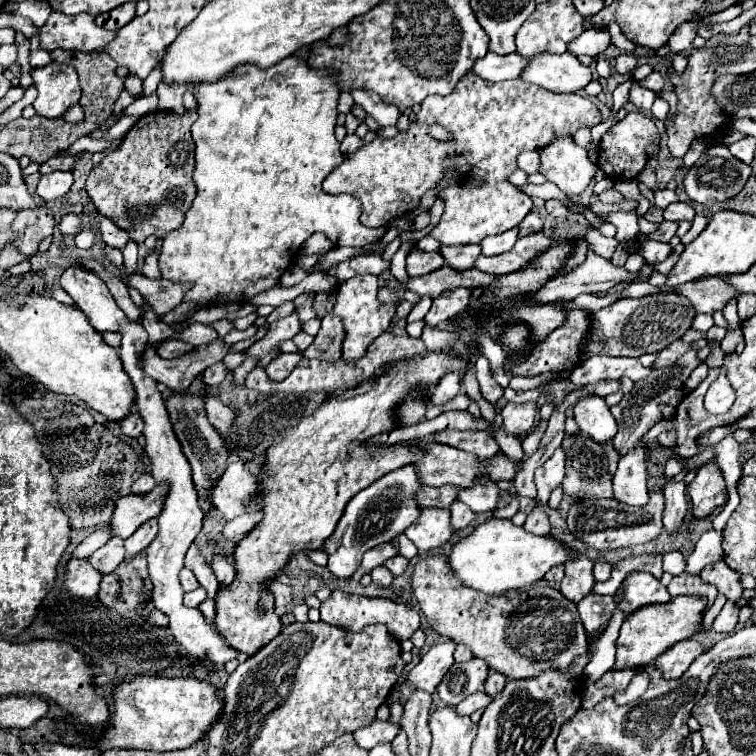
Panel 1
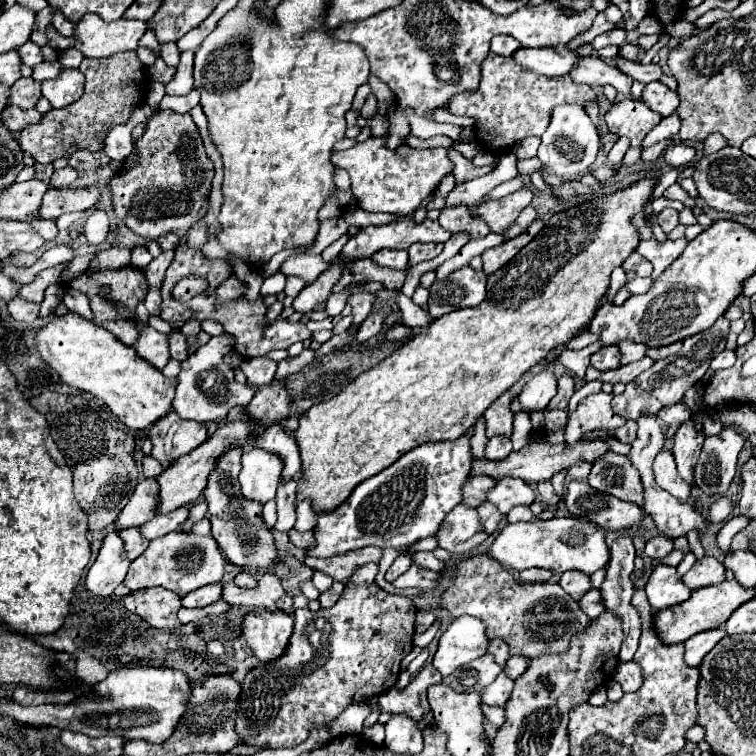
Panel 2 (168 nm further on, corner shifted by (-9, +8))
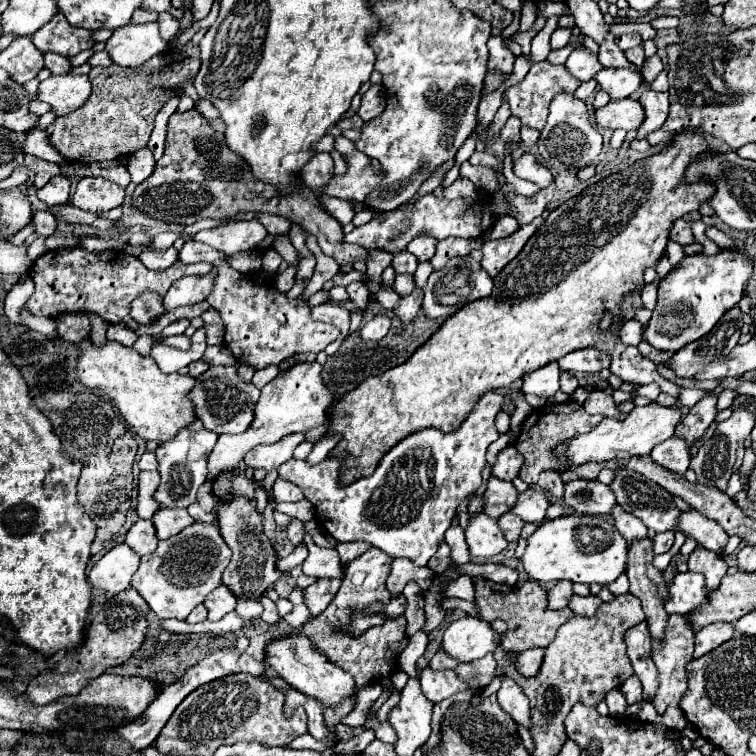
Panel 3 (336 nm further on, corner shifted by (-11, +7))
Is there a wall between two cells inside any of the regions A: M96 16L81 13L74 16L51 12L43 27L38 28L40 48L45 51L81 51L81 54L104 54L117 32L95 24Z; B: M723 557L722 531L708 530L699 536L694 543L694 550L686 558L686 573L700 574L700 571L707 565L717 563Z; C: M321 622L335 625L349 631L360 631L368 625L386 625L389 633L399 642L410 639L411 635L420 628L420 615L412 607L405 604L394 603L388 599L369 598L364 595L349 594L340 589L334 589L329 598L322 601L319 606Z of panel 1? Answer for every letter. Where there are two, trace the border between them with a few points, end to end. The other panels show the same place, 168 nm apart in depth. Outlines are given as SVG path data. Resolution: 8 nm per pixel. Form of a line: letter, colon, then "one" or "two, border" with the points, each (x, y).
A: one
B: one
C: one

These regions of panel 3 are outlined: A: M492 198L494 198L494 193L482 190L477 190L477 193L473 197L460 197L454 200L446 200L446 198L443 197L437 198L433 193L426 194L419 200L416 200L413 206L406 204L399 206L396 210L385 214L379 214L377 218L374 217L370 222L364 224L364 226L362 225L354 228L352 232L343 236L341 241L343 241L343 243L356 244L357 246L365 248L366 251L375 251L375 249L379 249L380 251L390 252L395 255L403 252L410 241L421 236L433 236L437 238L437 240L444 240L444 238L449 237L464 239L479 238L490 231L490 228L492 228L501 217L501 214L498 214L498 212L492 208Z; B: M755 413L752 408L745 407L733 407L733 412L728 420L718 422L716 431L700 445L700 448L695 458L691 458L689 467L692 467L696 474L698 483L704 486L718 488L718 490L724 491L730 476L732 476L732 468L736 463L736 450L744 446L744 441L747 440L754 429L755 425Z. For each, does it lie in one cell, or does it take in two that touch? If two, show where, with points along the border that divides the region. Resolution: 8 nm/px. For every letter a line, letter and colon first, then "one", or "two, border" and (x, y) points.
A: one
B: one

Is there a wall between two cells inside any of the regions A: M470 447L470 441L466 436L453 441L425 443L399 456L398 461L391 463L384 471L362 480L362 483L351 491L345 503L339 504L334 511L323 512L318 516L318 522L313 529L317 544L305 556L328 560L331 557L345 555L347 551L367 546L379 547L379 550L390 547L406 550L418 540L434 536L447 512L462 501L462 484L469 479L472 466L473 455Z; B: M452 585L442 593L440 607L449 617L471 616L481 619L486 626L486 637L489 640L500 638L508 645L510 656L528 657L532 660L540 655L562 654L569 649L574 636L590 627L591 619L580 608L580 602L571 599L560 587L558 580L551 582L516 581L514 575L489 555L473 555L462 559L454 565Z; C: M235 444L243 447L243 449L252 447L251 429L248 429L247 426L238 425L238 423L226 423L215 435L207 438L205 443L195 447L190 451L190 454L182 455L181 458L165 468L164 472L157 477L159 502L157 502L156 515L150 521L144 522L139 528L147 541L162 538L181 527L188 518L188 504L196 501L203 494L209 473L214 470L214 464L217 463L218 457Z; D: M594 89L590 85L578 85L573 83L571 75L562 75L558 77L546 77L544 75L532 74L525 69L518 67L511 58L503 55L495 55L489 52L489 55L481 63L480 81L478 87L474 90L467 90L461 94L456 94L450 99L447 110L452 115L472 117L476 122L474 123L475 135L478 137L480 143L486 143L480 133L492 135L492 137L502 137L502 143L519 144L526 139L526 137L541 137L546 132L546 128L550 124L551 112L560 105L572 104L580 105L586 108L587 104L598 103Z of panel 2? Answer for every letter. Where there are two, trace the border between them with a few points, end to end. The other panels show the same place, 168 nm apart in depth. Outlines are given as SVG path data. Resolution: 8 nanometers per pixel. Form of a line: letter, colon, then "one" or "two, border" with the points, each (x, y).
A: one
B: one
C: two, border (187, 505), (179, 506), (167, 513), (156, 514)
D: one

